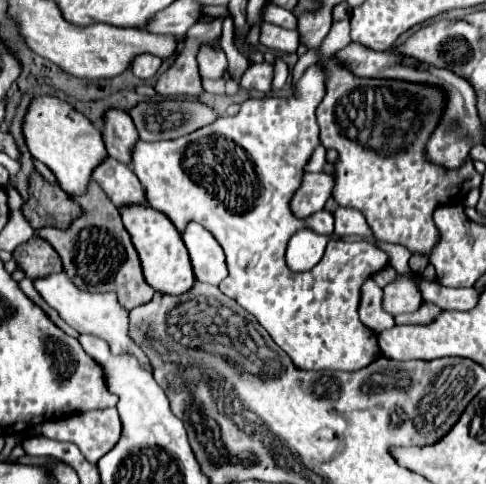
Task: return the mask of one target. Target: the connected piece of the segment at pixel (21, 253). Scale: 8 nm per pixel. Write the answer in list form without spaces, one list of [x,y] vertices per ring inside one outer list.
[[[32,237],[28,243],[22,243],[20,247],[14,249],[14,259],[18,267],[34,281],[36,277],[46,277],[50,273],[60,273],[62,271],[62,261],[60,255],[54,251],[54,247],[42,239],[42,237]]]

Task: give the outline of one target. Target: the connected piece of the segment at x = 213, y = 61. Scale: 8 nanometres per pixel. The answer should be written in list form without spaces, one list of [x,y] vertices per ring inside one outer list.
[[[200,47],[196,59],[200,65],[200,75],[204,79],[222,79],[228,69],[228,61],[226,61],[224,51],[212,51],[208,47]]]

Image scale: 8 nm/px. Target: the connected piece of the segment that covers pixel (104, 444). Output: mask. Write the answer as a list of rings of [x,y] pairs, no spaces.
[[[116,407],[76,413],[66,419],[54,419],[45,423],[48,424],[48,431],[43,431],[40,435],[62,442],[72,441],[90,463],[98,463],[98,459],[106,455],[120,439]]]

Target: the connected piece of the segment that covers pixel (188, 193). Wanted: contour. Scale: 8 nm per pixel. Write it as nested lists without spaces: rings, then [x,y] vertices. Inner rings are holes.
[[[314,63],[296,81],[294,93],[290,97],[248,99],[242,103],[238,115],[218,117],[214,123],[196,129],[190,135],[158,143],[138,141],[132,149],[132,169],[146,191],[150,207],[164,213],[180,233],[190,221],[196,221],[206,227],[216,241],[220,241],[230,271],[222,281],[220,291],[254,315],[274,339],[274,343],[290,355],[298,369],[358,371],[380,357],[376,333],[358,319],[358,301],[364,279],[388,263],[386,253],[366,241],[328,241],[324,257],[310,271],[294,273],[284,261],[286,243],[300,229],[332,235],[330,211],[322,209],[306,219],[298,219],[290,211],[290,201],[300,189],[302,177],[306,173],[304,167],[308,165],[314,149],[320,145],[320,129],[314,111],[326,95],[326,77],[326,67],[322,63]]]

